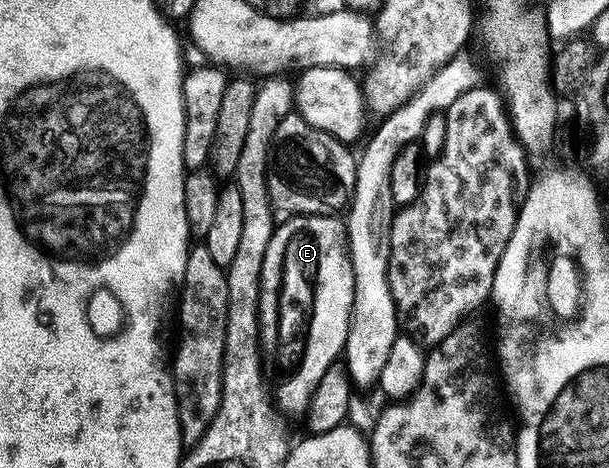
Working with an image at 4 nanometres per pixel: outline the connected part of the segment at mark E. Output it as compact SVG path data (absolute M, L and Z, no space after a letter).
M333 214L290 216L281 223L274 227L267 254L264 255L257 319L261 326L264 359L273 363L273 372L277 375L276 401L286 413L301 414L308 407L319 378L327 374L332 364L338 363L339 357L345 351L355 294L355 278L351 270L349 235L345 233L344 219Z

